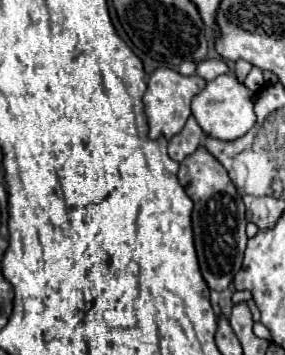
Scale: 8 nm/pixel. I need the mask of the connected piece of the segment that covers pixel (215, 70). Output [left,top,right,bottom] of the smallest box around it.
[197,59,229,81]

